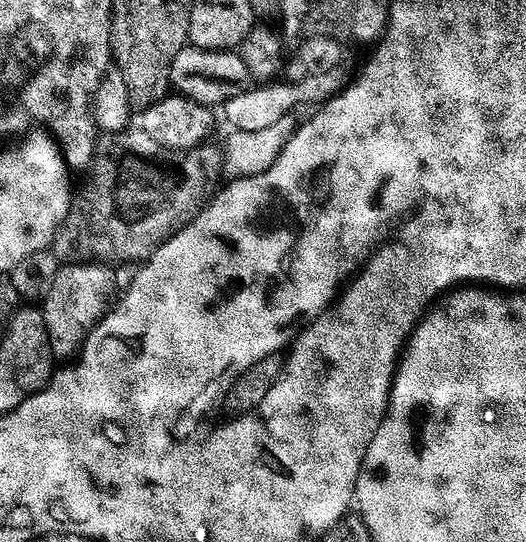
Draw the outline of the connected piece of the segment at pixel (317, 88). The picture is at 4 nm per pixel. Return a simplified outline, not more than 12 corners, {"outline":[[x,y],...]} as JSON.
{"outline":[[348,62],[297,84],[243,89],[221,107],[229,127],[257,131],[321,105],[352,80]]}

